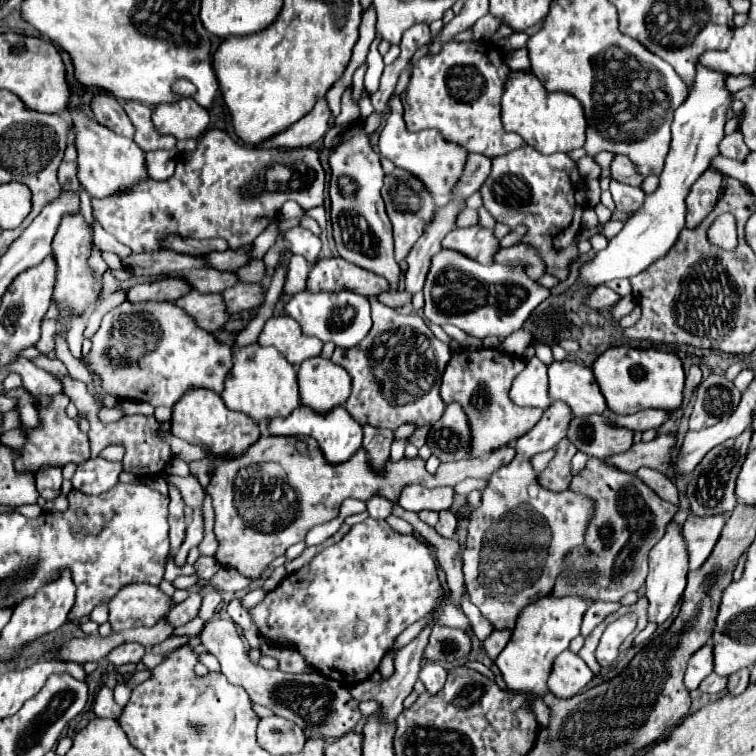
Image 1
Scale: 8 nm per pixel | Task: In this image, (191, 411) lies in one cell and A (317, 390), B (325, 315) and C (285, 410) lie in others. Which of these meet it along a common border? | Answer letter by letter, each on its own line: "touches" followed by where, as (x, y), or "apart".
A: apart
B: apart
C: touches (237, 410)

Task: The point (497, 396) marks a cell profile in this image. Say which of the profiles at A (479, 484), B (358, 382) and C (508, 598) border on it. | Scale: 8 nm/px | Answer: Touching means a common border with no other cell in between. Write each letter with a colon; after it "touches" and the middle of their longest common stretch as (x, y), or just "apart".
A: apart
B: touches (440, 381)
C: touches (530, 429)

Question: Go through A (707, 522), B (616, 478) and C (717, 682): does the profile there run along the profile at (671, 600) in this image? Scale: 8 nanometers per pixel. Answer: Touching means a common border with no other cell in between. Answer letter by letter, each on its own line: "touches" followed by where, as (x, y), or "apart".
A: touches (686, 549)
B: touches (651, 549)
C: apart

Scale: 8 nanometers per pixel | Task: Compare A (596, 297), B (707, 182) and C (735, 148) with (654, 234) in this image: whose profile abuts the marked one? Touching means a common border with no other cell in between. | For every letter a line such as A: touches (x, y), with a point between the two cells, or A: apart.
A: touches (597, 286)
B: touches (687, 196)
C: touches (718, 144)

